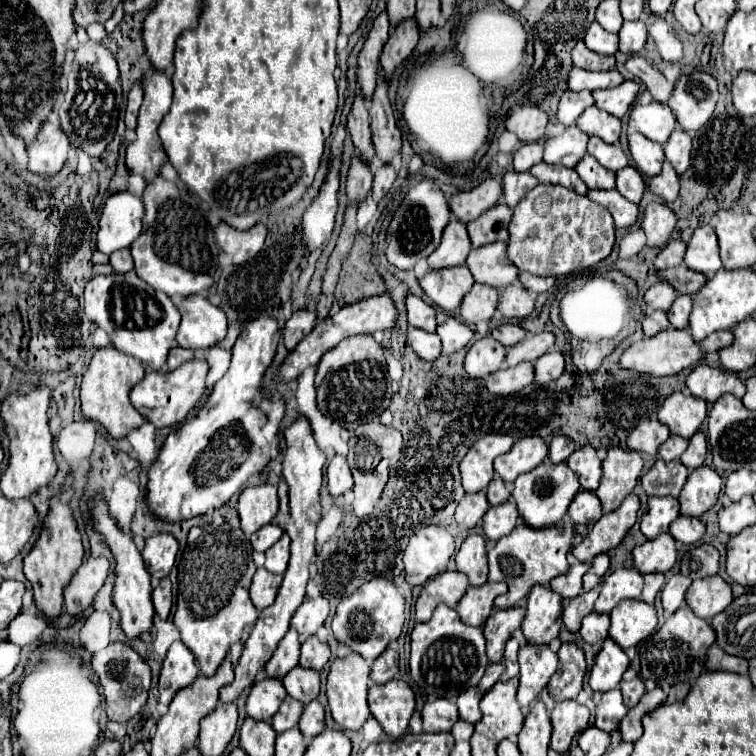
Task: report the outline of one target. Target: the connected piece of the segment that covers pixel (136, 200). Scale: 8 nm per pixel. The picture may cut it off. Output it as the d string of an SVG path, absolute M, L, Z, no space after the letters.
M128 190L110 194L100 210L96 248L104 254L112 254L130 244L140 236L144 204L140 196Z

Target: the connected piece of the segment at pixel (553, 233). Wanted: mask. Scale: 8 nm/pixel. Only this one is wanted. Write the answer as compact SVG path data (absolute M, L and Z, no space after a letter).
M538 184L514 208L510 222L508 258L520 268L536 276L562 276L590 268L610 256L616 242L612 214L580 196L574 190L552 184Z

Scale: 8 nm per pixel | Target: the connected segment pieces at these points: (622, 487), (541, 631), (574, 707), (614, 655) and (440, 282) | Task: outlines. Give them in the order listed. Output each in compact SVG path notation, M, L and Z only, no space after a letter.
M610 446L608 456L602 462L602 470L604 474L596 496L600 498L604 512L612 512L628 494L632 494L642 472L642 458L634 450Z
M534 584L528 594L522 634L530 644L550 644L562 628L562 596L548 586Z
M564 700L554 706L550 718L552 718L550 748L556 752L566 752L572 744L572 738L584 728L588 728L590 712L576 700Z
M606 638L602 650L596 656L588 684L592 690L598 690L598 692L612 690L622 680L622 674L626 672L626 668L628 668L626 652L616 642L612 642L612 638Z
M468 266L432 270L420 278L420 286L440 308L458 310L468 290L474 286L474 276L470 274Z

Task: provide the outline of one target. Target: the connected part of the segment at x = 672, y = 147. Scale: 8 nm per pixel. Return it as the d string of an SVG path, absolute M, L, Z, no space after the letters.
M676 128L664 148L666 160L672 162L678 174L684 174L690 166L690 150L692 150L692 136L682 128Z

